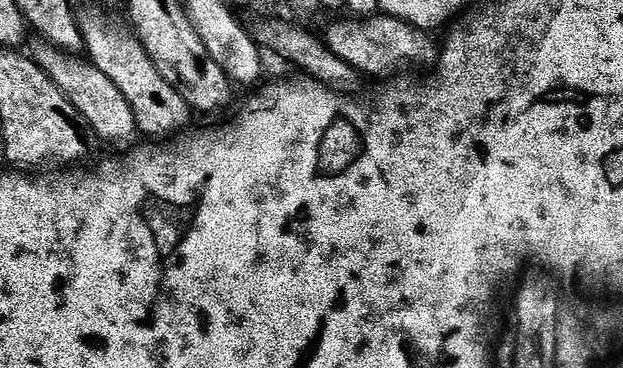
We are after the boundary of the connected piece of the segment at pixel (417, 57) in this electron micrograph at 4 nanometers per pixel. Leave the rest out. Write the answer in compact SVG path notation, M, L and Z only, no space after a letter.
M371 16L361 20L349 20L350 22L338 22L342 20L334 20L330 27L324 33L324 41L327 48L336 56L340 56L340 60L344 60L348 64L352 64L352 68L356 68L359 74L374 78L386 78L389 74L398 74L401 70L406 70L409 66L430 66L435 65L436 59L439 57L440 50L429 33L425 30L418 30L415 26L408 25L404 20L392 18L389 16Z

